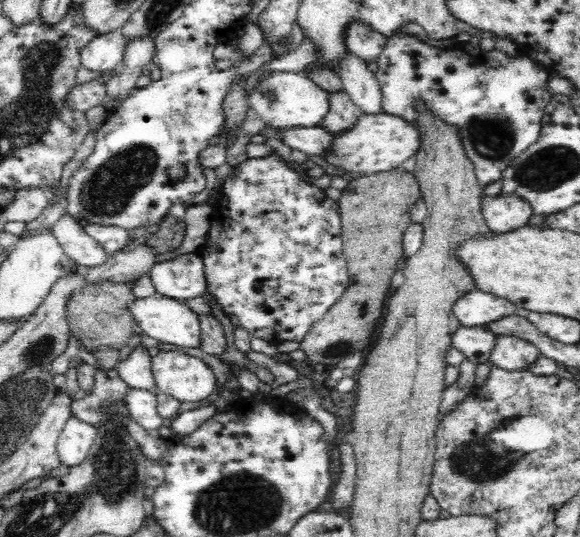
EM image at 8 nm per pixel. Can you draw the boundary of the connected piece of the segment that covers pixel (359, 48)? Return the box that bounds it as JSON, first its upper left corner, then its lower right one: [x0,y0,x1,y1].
[344,21,388,63]

